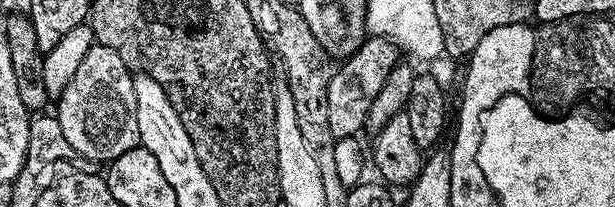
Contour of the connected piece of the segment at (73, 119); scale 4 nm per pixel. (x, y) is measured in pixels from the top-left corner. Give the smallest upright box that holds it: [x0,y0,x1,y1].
[54,44,140,163]

